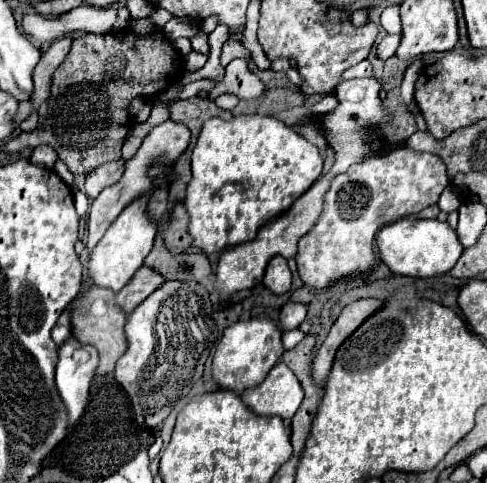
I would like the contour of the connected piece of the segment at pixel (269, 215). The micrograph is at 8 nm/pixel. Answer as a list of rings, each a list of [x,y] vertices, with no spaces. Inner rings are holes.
[[[239,114],[231,120],[209,118],[203,124],[193,150],[191,168],[193,176],[187,184],[187,194],[183,200],[183,206],[189,212],[189,236],[193,238],[191,246],[205,254],[213,254],[253,240],[265,222],[285,214],[293,202],[317,182],[323,172],[323,158],[315,144],[279,118]]]

